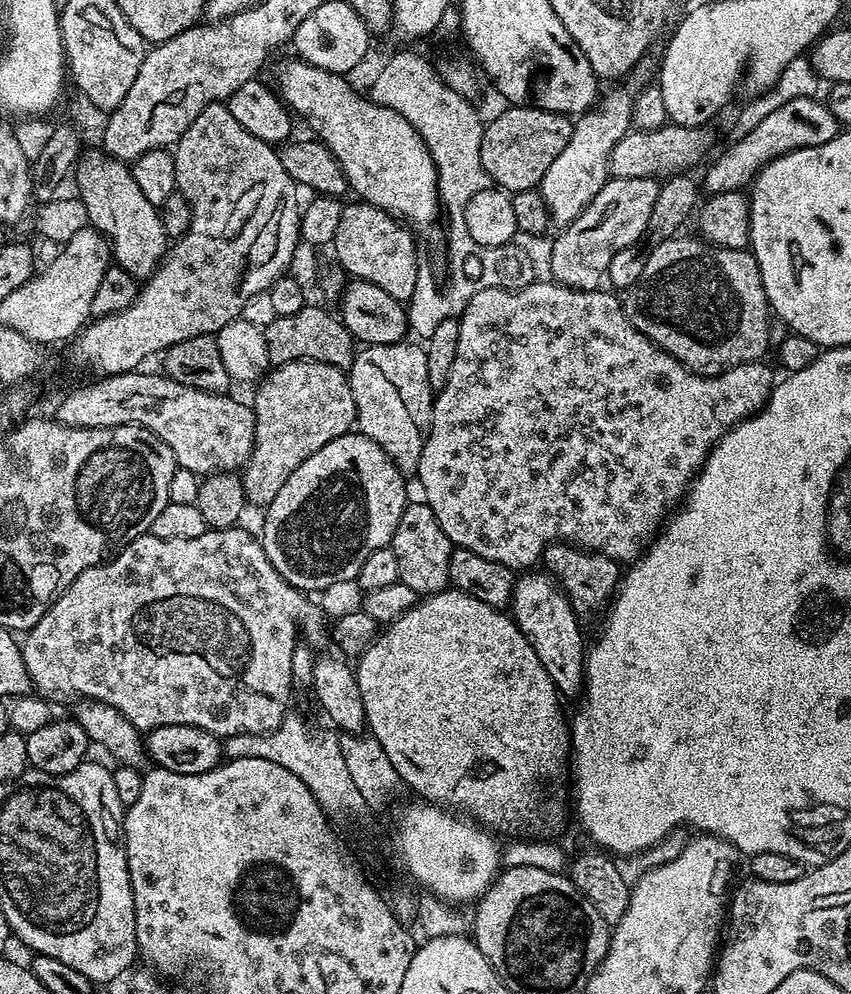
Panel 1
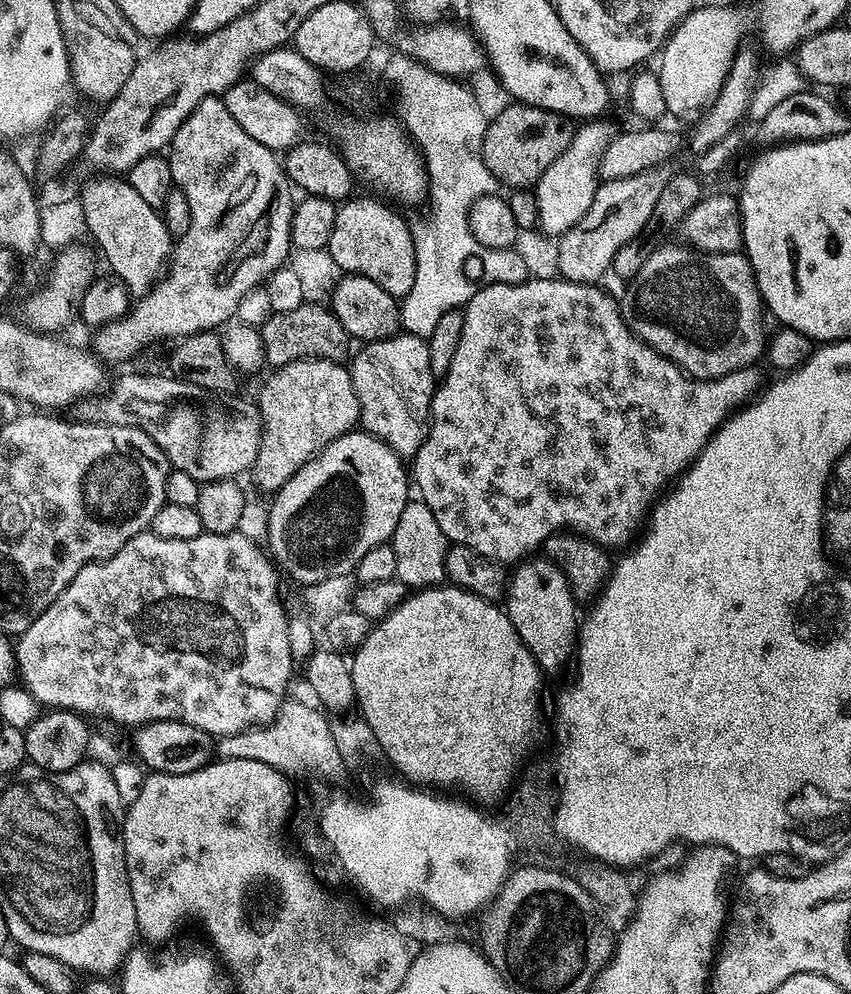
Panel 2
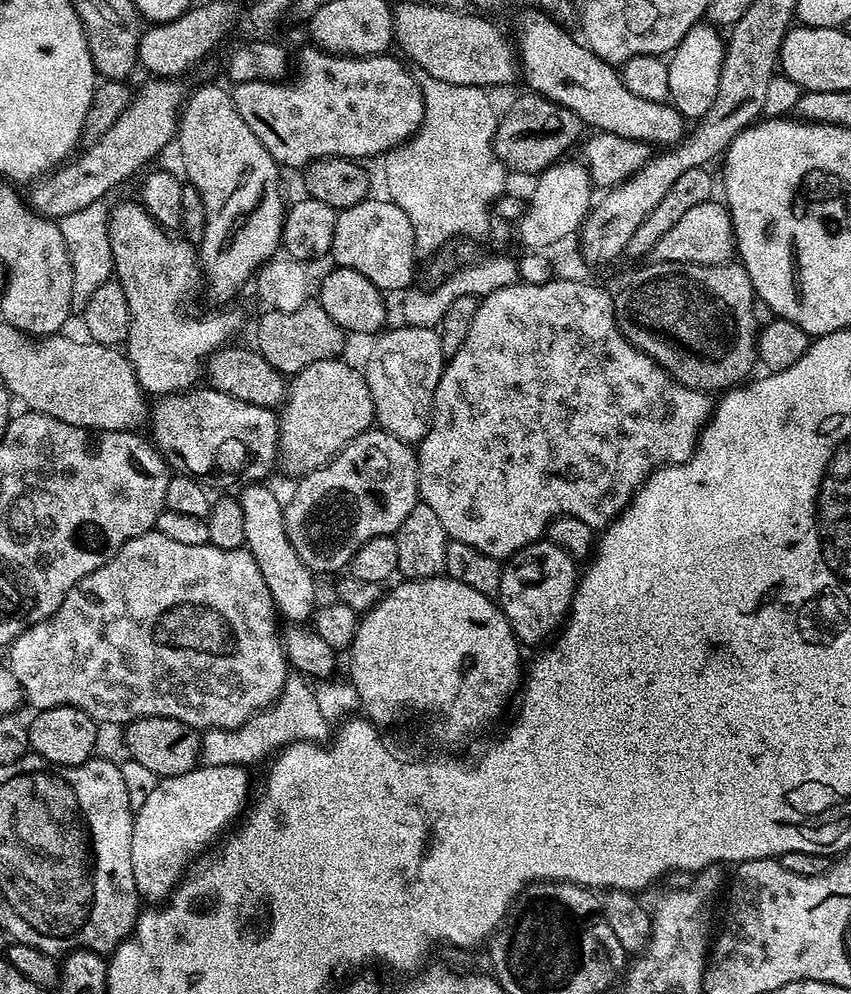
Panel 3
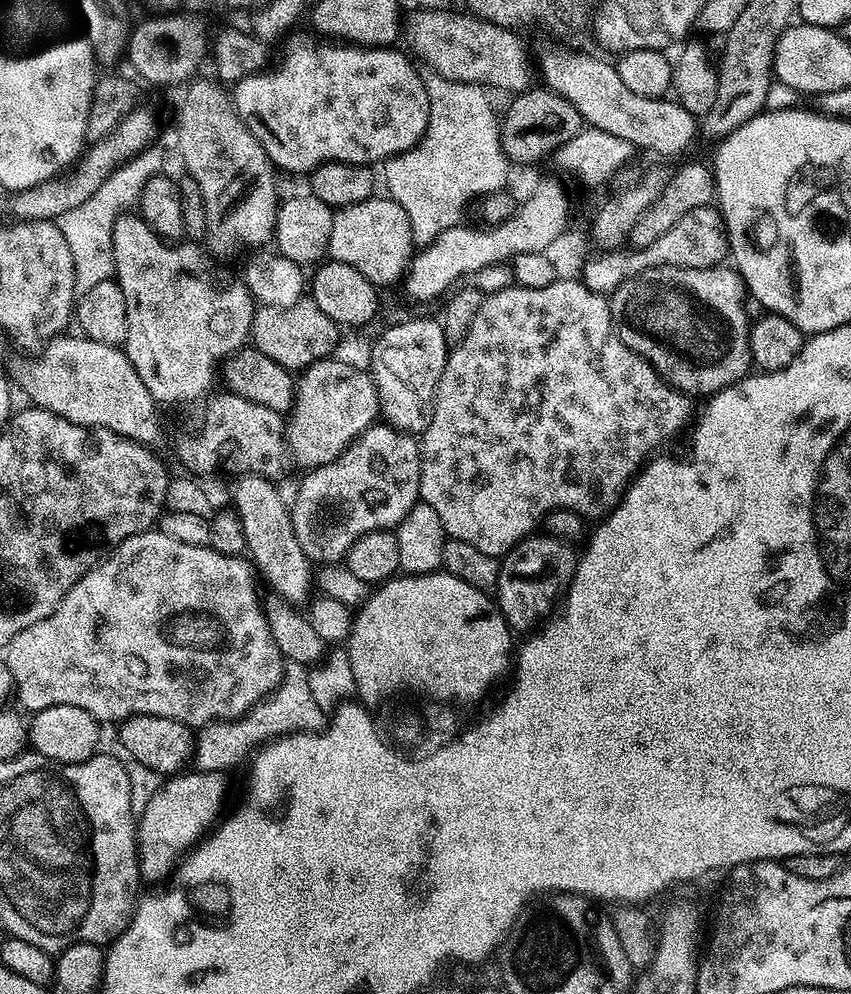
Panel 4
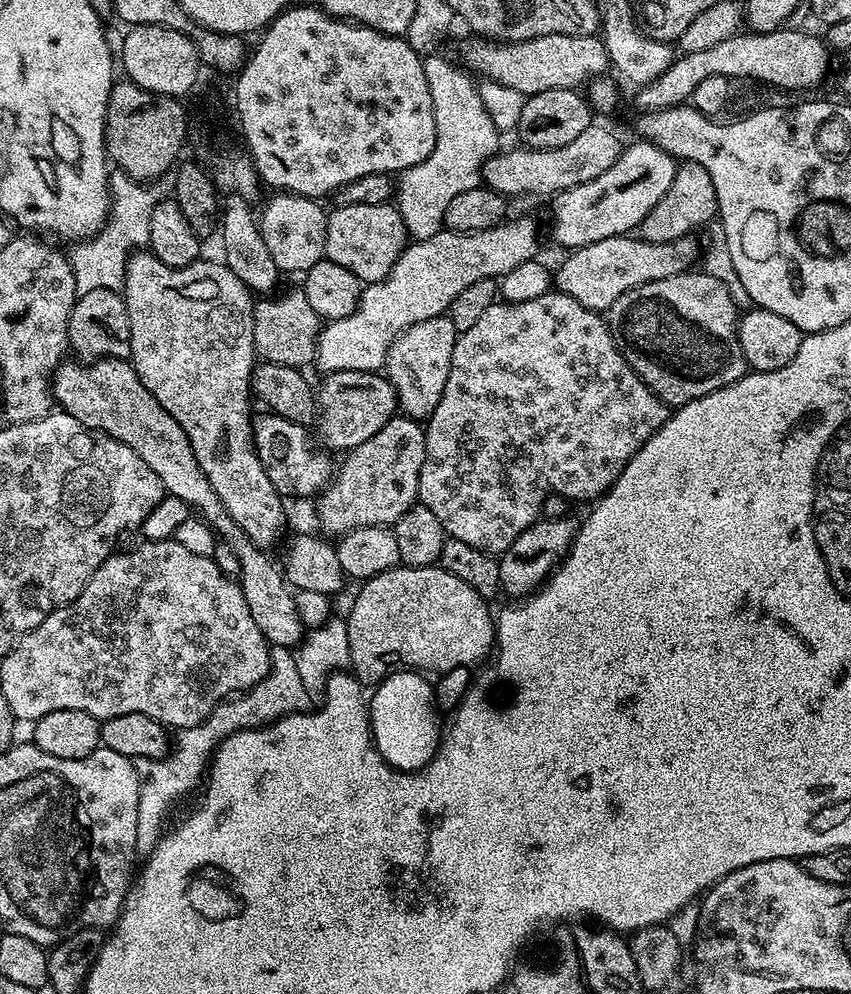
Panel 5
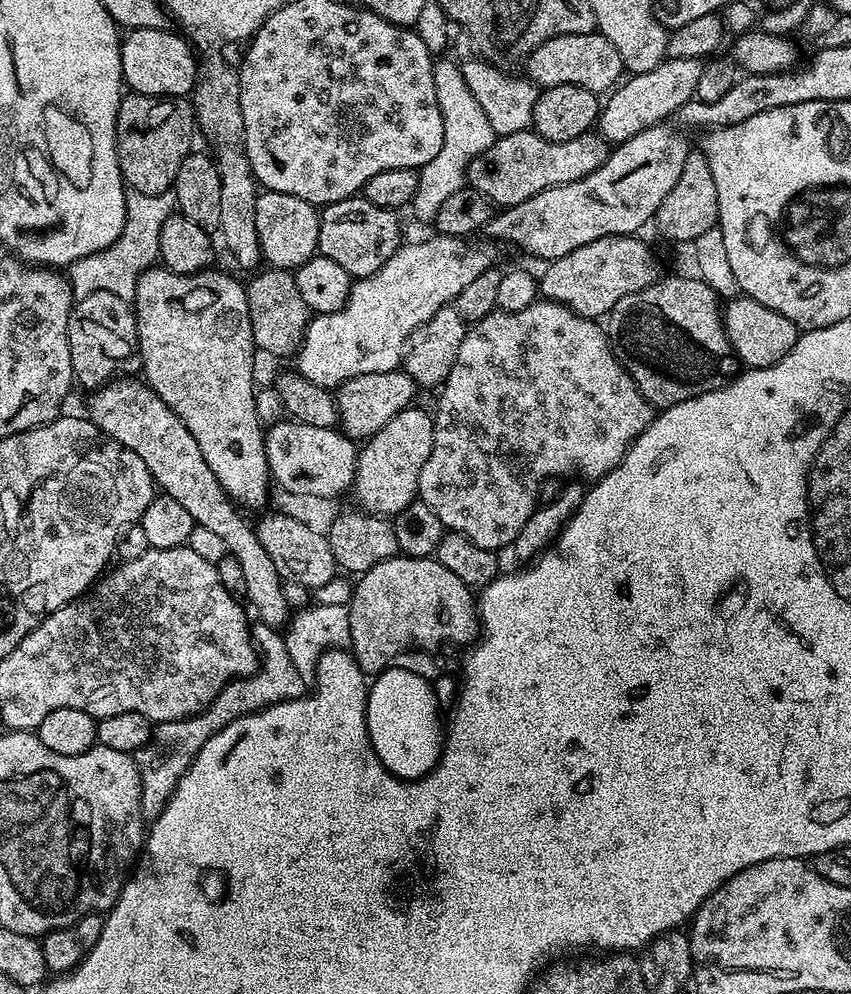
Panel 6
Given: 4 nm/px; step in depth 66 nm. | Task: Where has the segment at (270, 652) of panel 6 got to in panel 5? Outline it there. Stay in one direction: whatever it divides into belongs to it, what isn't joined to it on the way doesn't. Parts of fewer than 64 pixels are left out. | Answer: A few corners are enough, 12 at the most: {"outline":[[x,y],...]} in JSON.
{"outline":[[291,648],[249,692],[181,731],[172,758],[134,761],[136,855],[158,846],[164,814],[235,732],[308,712]]}

